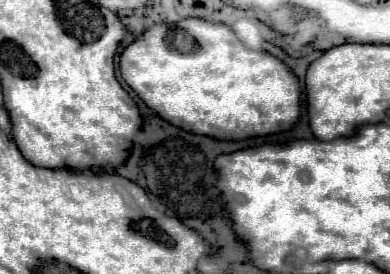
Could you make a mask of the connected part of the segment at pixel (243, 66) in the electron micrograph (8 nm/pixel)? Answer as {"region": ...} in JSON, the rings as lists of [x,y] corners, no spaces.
{"region":[[[202,18],[148,28],[122,52],[120,74],[166,122],[216,140],[280,134],[300,120],[300,86],[286,64],[246,48],[228,26]]]}

